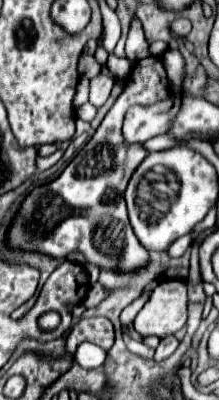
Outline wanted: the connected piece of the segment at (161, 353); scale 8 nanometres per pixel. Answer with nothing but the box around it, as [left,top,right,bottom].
[153,336,179,362]

